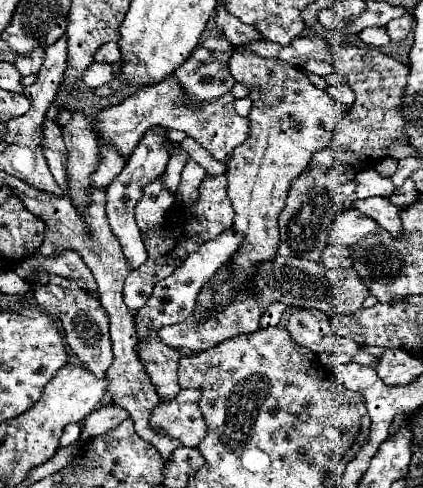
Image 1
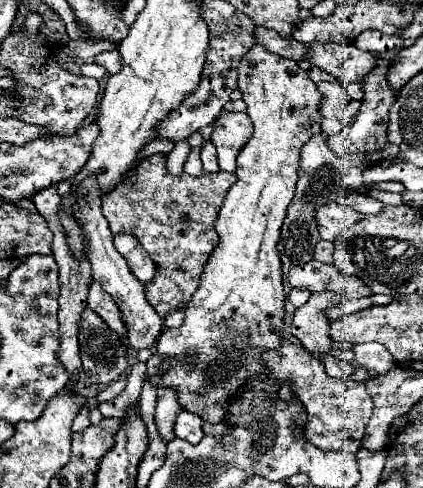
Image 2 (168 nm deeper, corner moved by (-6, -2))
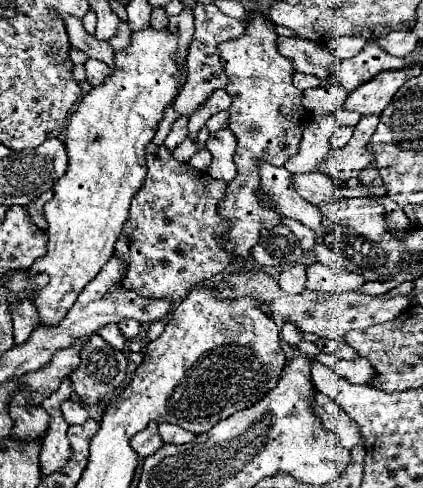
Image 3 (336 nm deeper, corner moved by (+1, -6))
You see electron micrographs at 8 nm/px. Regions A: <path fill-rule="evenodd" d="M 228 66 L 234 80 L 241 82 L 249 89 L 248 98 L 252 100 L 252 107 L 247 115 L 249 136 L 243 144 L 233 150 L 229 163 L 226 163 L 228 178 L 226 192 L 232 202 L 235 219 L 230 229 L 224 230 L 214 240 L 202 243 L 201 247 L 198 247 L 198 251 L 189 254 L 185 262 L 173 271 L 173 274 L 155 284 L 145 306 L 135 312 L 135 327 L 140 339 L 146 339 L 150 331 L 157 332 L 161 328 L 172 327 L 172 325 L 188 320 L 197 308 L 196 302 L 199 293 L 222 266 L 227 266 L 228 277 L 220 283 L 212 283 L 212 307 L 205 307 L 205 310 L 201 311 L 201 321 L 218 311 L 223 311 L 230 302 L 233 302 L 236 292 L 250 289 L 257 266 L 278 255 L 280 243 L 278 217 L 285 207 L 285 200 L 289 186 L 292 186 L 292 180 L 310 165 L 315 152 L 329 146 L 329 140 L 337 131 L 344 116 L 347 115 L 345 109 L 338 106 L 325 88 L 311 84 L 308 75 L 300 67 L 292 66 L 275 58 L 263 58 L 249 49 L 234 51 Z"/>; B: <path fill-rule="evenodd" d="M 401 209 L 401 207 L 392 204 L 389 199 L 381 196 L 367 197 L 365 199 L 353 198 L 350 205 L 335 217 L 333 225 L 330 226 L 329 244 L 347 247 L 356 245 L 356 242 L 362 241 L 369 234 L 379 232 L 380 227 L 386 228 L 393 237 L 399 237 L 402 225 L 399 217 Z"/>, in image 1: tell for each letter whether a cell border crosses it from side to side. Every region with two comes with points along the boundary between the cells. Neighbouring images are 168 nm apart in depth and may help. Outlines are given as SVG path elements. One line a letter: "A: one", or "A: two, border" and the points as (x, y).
A: two, border (230, 229), (232, 228), (241, 235), (241, 242), (230, 256), (227, 265)
B: two, border (349, 205), (368, 215), (379, 227)

